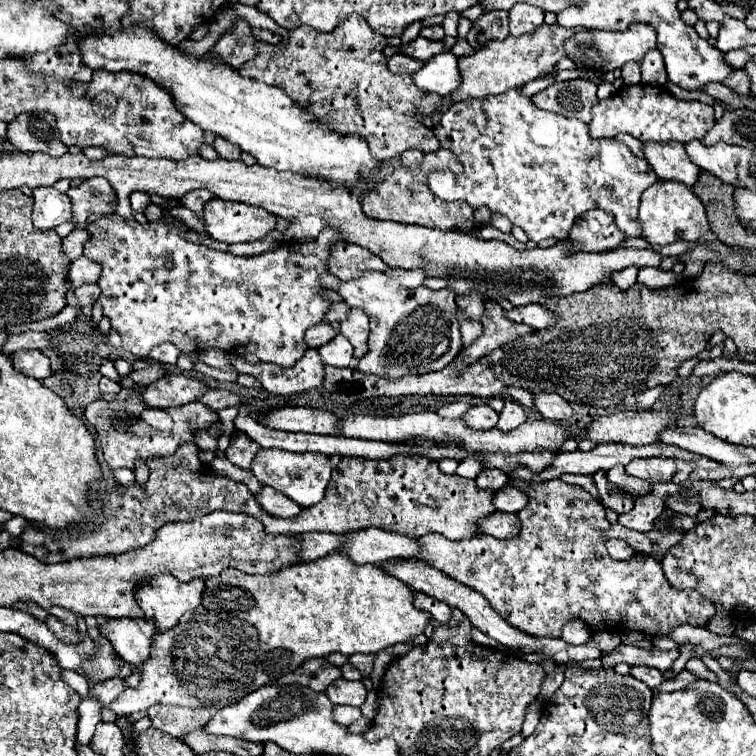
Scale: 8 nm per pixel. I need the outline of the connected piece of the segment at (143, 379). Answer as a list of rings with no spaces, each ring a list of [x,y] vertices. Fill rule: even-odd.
[[[151,363],[149,367],[145,367],[145,369],[141,369],[141,371],[133,371],[133,373],[129,373],[127,377],[121,377],[121,385],[127,385],[129,383],[129,379],[137,385],[137,387],[147,387],[147,385],[151,385],[153,381],[157,381],[159,377],[163,377],[167,371],[159,365],[159,363]]]

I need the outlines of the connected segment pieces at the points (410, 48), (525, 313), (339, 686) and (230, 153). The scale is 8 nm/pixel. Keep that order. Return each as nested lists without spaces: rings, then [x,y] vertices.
[[[417,37],[415,41],[411,41],[403,47],[405,55],[409,55],[413,59],[421,59],[421,61],[429,61],[431,57],[435,57],[435,53],[443,53],[443,51],[447,51],[443,41],[431,41],[431,39],[423,39],[423,37]]]
[[[525,305],[525,307],[515,307],[513,311],[505,313],[511,321],[531,325],[533,329],[547,329],[555,325],[555,315],[545,307],[545,305]]]
[[[343,677],[331,683],[325,693],[335,705],[357,705],[359,707],[367,699],[367,691],[361,681],[347,681]]]
[[[215,137],[213,149],[219,153],[221,159],[227,159],[227,161],[233,161],[233,159],[241,157],[241,151],[237,149],[237,145],[231,145],[229,141],[223,141],[223,137]]]

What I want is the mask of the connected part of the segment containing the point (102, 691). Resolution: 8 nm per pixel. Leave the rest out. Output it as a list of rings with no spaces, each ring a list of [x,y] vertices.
[[[113,677],[113,679],[109,679],[109,681],[103,681],[103,683],[95,685],[95,687],[91,689],[91,695],[97,697],[97,699],[101,701],[101,705],[109,705],[109,703],[111,703],[115,697],[119,697],[119,693],[123,693],[125,689],[127,689],[125,679]]]

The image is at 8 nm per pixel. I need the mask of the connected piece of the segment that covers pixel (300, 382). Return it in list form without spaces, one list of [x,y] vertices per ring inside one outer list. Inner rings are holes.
[[[307,349],[303,359],[299,359],[293,367],[285,369],[275,363],[247,363],[241,355],[231,355],[231,365],[239,373],[249,373],[257,377],[257,381],[273,395],[295,395],[309,389],[315,389],[323,381],[323,363],[319,359],[317,349]]]

